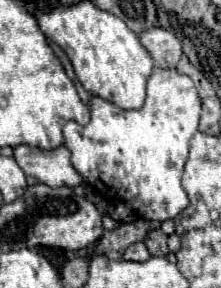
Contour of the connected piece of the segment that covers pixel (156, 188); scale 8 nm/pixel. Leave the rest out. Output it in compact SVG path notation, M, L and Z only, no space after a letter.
M154 67L148 79L148 95L140 109L120 109L118 105L92 95L90 99L90 123L66 123L62 127L64 145L70 149L72 167L84 177L86 183L94 185L102 195L112 201L122 201L134 209L140 217L148 221L166 221L174 219L186 205L188 195L182 189L182 173L188 161L190 137L198 131L202 101L188 75L178 73L176 69Z

